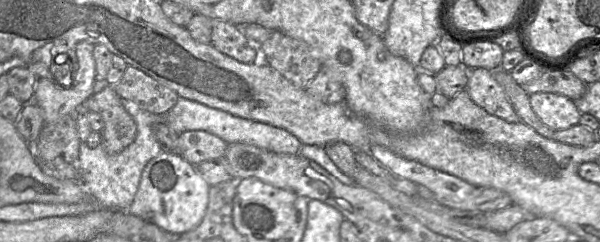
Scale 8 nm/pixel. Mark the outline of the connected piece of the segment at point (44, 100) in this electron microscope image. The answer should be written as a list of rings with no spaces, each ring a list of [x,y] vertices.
[[[85,41],[76,45],[79,68],[73,87],[64,88],[47,79],[37,78],[33,101],[43,112],[44,124],[52,124],[64,116],[74,115],[94,94],[96,79],[94,46]]]

